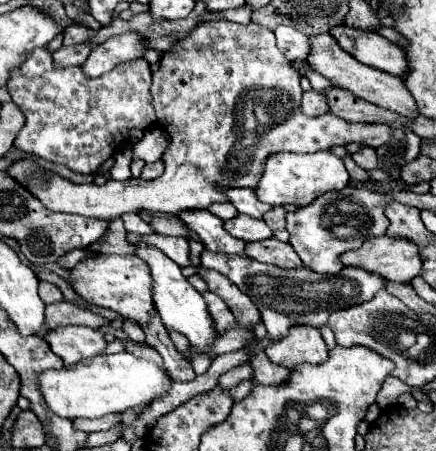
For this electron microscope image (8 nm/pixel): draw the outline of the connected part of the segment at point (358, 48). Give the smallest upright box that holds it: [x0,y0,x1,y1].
[332,24,410,78]

